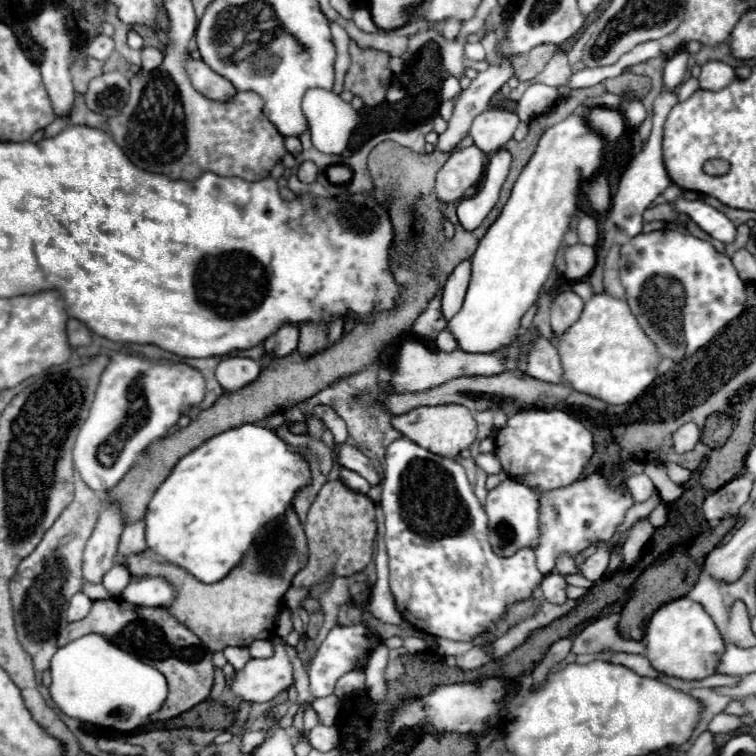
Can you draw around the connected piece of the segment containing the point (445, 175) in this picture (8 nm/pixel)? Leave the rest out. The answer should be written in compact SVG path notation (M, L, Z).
M473 144L465 150L455 150L447 164L437 172L435 194L441 202L451 204L465 196L471 186L477 186L483 174L483 152Z

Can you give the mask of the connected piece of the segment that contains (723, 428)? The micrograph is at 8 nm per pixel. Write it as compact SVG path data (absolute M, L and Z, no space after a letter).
M713 414L713 416L707 418L707 424L703 428L703 442L707 446L711 446L711 448L719 448L719 446L723 446L727 442L733 428L735 428L735 420Z

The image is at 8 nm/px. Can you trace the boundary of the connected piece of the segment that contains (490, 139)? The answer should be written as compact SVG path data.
M485 110L473 120L469 136L485 154L493 154L513 138L517 124L519 116L515 112Z

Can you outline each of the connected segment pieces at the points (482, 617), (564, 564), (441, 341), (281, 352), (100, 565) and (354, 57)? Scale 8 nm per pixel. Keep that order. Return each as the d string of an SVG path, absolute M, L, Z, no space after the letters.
M397 438L387 446L385 474L381 482L381 508L385 514L385 546L389 554L389 584L397 610L415 630L437 638L469 642L493 628L507 606L527 600L541 584L543 574L535 566L533 548L521 548L511 558L497 556L487 540L487 514L467 482L465 468L451 458L439 458L409 438Z
M569 556L559 558L555 568L557 568L557 572L559 572L559 574L563 574L563 576L567 576L567 574L577 574L577 564L575 564L575 560L573 560L573 558L569 558Z
M447 330L439 332L439 336L437 336L435 344L437 344L437 348L439 348L439 350L445 350L445 352L453 352L453 350L457 348L457 342L455 342L455 338L453 338L453 336L451 336Z
M285 324L265 340L265 352L275 356L287 356L297 348L297 344L299 344L299 326Z
M105 506L99 514L97 526L87 542L83 556L83 580L101 584L103 576L115 566L119 536L123 532L123 514L117 506Z
M351 42L351 68L345 74L345 90L353 92L353 96L359 96L365 106L375 108L377 104L385 102L389 82L393 78L393 72L389 68L389 54L371 50L371 48L359 48L357 42Z

